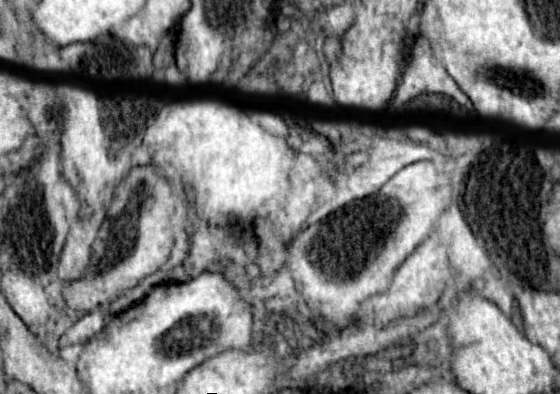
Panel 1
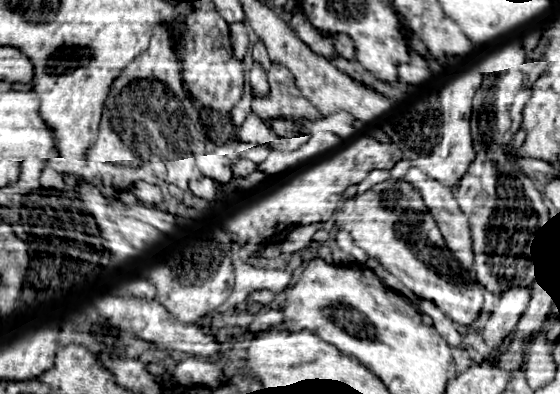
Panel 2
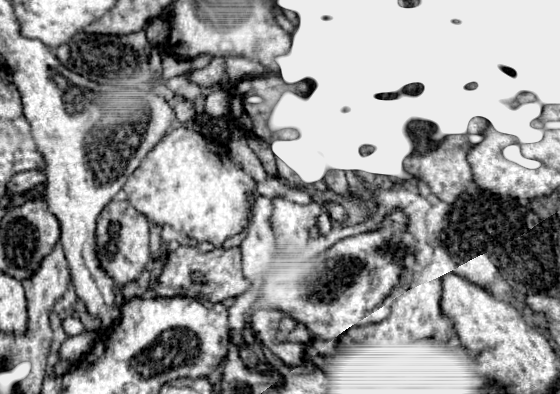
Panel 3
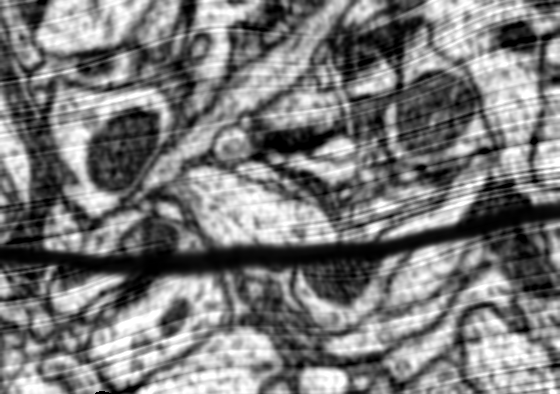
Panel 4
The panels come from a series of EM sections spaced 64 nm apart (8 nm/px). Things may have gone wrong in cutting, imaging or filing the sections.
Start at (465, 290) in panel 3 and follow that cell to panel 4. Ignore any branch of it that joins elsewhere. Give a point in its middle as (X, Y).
(498, 360)

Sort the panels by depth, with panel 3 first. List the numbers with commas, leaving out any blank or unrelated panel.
3, 1, 2, 4

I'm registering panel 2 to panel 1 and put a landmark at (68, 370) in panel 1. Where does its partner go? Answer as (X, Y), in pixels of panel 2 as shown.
(465, 379)

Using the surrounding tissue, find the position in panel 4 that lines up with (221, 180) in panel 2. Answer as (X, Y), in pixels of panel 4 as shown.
(339, 163)

